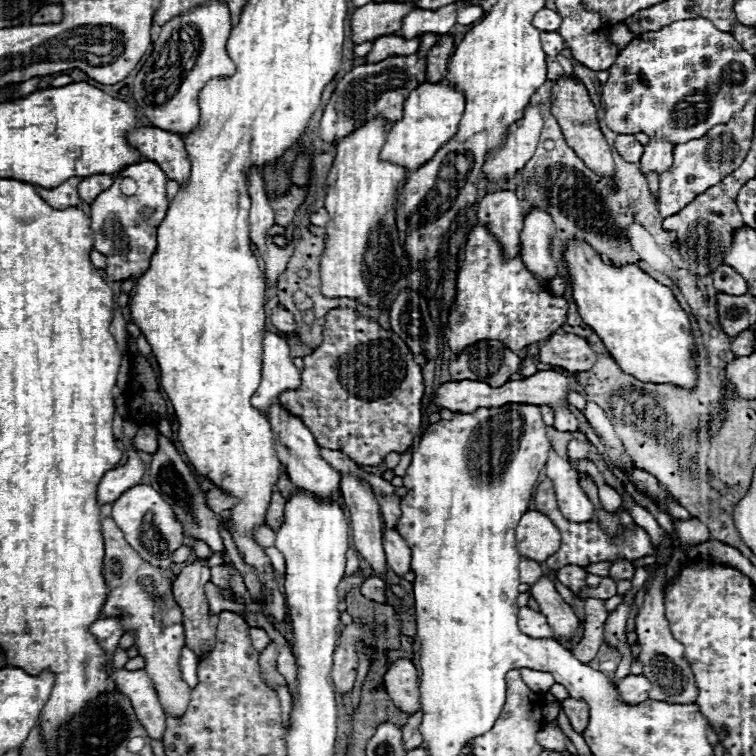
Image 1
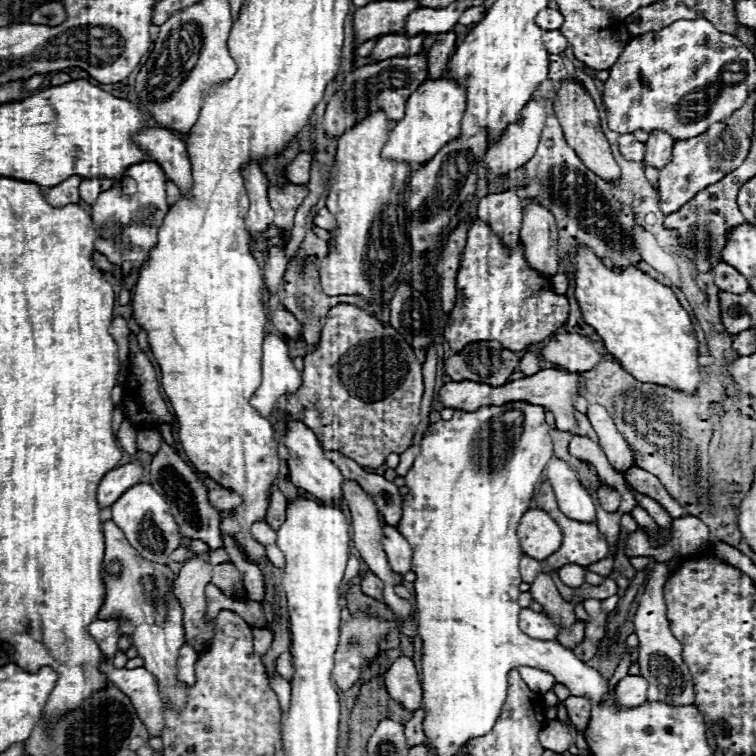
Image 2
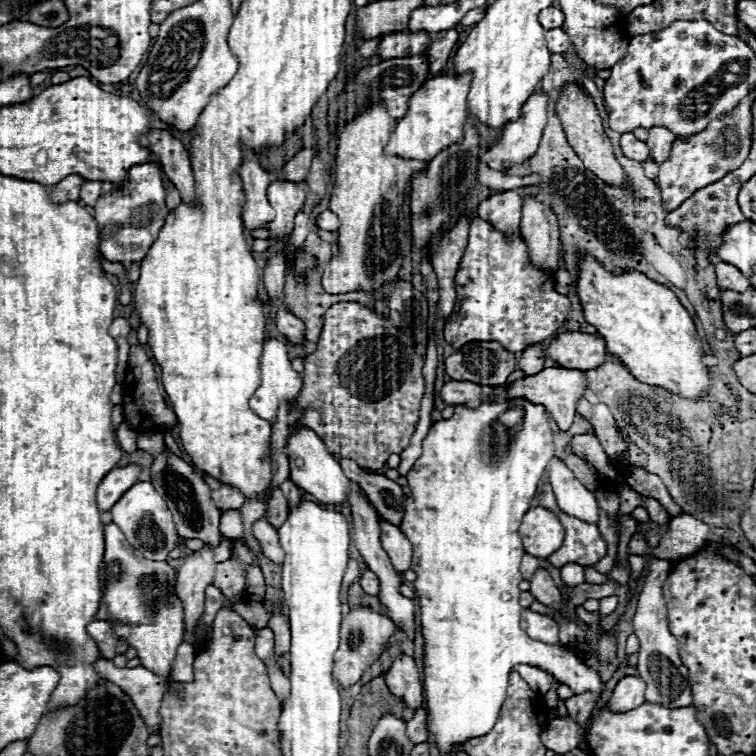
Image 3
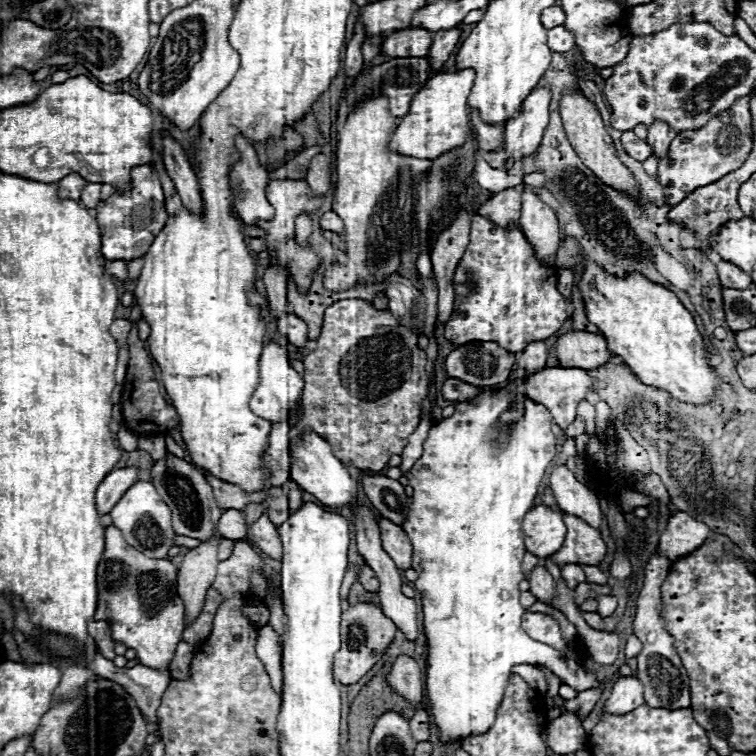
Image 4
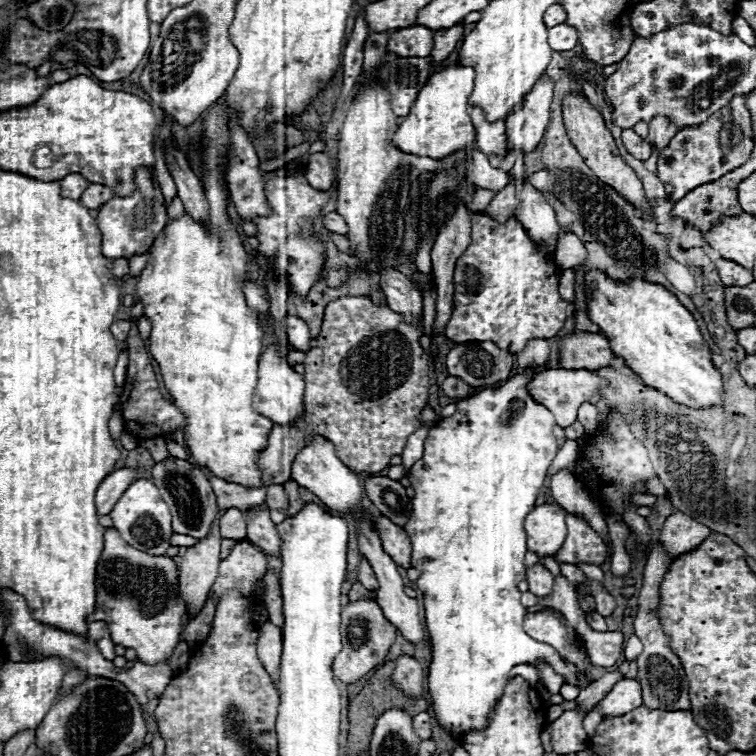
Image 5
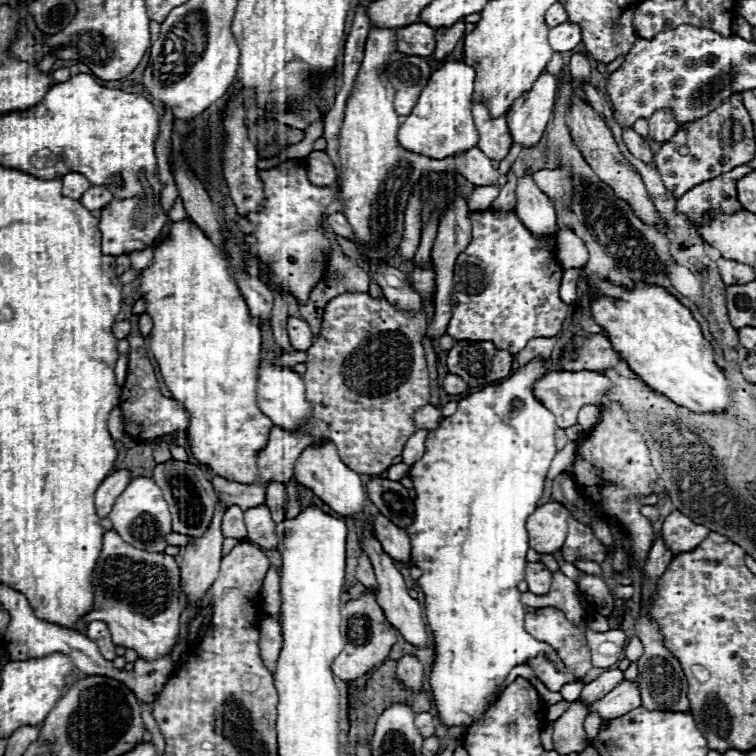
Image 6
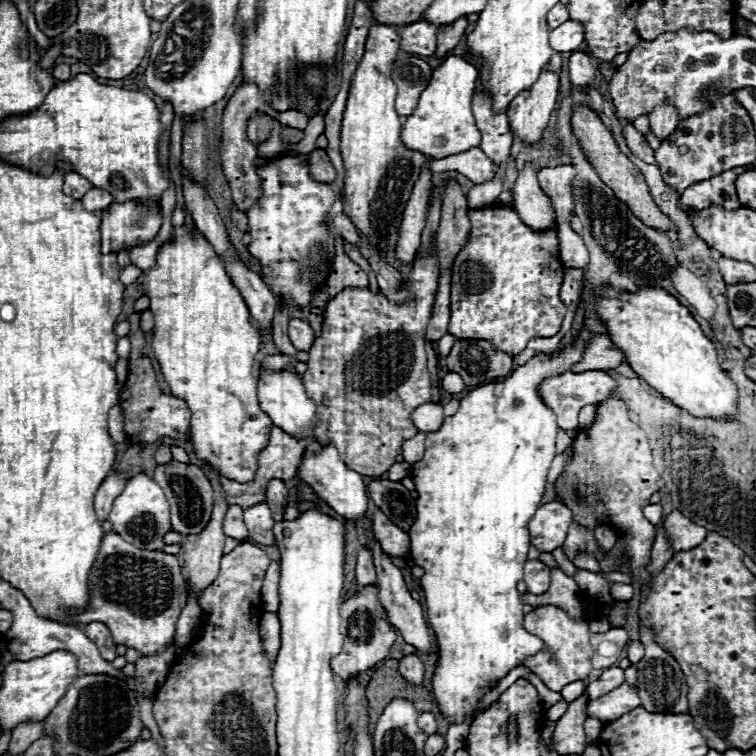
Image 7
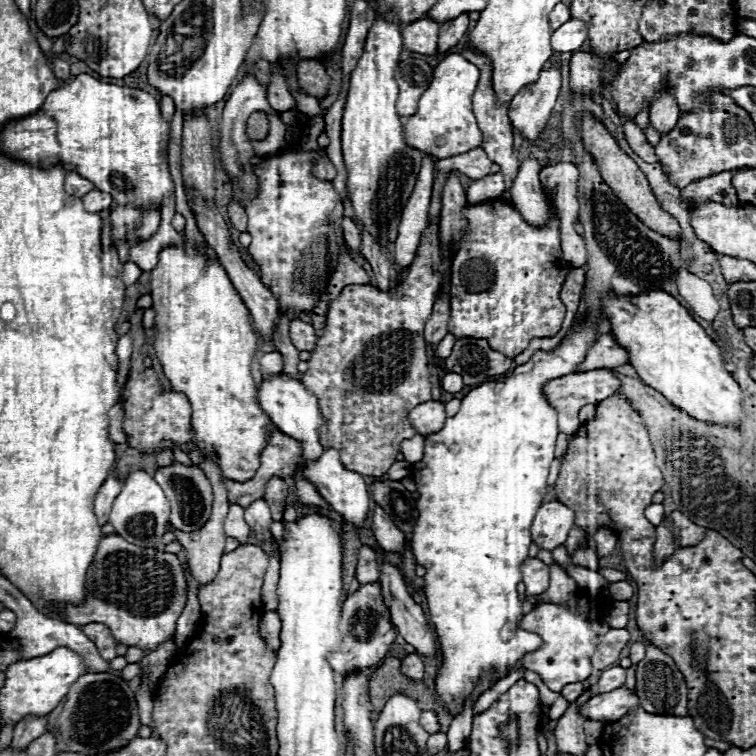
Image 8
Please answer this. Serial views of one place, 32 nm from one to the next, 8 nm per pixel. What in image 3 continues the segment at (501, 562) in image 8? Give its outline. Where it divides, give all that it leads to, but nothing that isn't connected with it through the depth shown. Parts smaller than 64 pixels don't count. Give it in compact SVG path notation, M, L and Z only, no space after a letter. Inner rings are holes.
M510 398L504 402L482 402L478 408L466 408L466 406L456 406L456 412L452 418L448 420L440 420L434 422L428 436L422 442L422 456L416 460L416 464L412 466L412 470L406 474L408 478L408 486L412 488L412 498L406 498L406 514L404 520L400 524L402 532L408 536L408 540L414 546L414 558L412 558L411 569L418 574L414 586L420 598L420 612L422 612L422 636L426 642L426 656L424 656L424 690L426 690L426 710L428 710L428 732L430 736L434 736L436 744L440 746L440 750L444 754L456 750L456 744L466 742L466 738L472 736L482 736L486 732L492 730L496 718L498 718L498 710L502 706L506 698L508 687L508 677L510 670L516 664L530 664L536 668L542 668L546 672L550 672L554 678L560 680L560 684L566 684L574 690L574 694L582 694L586 690L602 694L604 690L604 682L600 680L598 672L584 666L584 662L580 658L576 658L572 652L562 650L558 646L550 646L550 644L542 644L538 640L532 640L522 628L520 628L520 614L522 614L522 606L518 604L518 584L522 582L522 574L520 574L520 560L524 556L524 546L522 546L522 538L520 538L520 522L524 518L524 514L530 510L532 500L536 496L536 488L538 482L548 466L548 462L554 458L554 436L550 430L550 422L548 422L548 412L546 408L538 408L538 404L532 404L524 398ZM508 410L518 412L516 418L520 420L500 420L500 416Z

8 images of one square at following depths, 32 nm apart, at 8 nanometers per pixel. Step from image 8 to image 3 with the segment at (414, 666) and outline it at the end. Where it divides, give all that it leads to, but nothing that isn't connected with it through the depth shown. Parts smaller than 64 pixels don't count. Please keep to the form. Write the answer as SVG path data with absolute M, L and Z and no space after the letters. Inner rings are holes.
M398 656L392 664L392 668L386 672L386 684L390 686L390 692L398 698L402 698L412 710L422 706L422 680L418 666L414 658L410 656Z

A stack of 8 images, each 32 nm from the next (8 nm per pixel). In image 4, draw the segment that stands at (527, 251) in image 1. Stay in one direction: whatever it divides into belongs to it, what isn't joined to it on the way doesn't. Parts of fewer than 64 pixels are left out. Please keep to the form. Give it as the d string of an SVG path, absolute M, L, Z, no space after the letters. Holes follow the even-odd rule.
M524 186L522 190L522 210L520 210L520 228L524 230L528 242L534 248L534 254L542 258L548 266L556 262L556 250L560 242L560 226L556 232L556 214L544 204L532 186Z

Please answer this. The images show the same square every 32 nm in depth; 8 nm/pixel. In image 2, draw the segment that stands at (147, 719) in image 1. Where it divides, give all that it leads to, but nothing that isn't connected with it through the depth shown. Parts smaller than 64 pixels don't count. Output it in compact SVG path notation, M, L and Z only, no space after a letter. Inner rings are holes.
M110 660L100 662L98 668L112 684L116 684L126 696L130 696L134 708L138 710L138 718L142 718L150 736L160 736L164 718L158 680L146 668L114 668Z

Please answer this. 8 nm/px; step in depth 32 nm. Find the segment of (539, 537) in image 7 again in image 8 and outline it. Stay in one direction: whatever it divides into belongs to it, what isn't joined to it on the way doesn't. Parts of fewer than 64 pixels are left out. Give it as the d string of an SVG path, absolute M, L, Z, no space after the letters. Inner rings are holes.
M544 502L532 522L532 540L546 550L564 544L574 526L574 510L562 502Z

